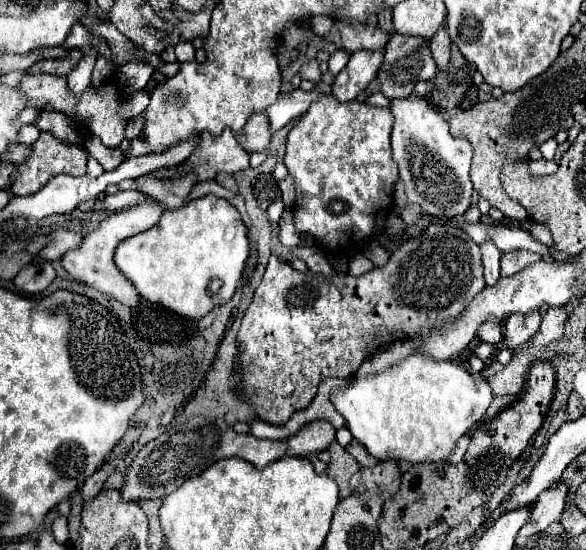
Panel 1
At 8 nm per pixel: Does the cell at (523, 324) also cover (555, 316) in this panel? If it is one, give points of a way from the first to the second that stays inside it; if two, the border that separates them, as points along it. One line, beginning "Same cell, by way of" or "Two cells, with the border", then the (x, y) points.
Two cells, with the border (523, 349), (523, 346), (528, 341), (530, 341), (530, 339), (533, 338), (533, 336), (536, 333), (538, 333), (543, 316)

